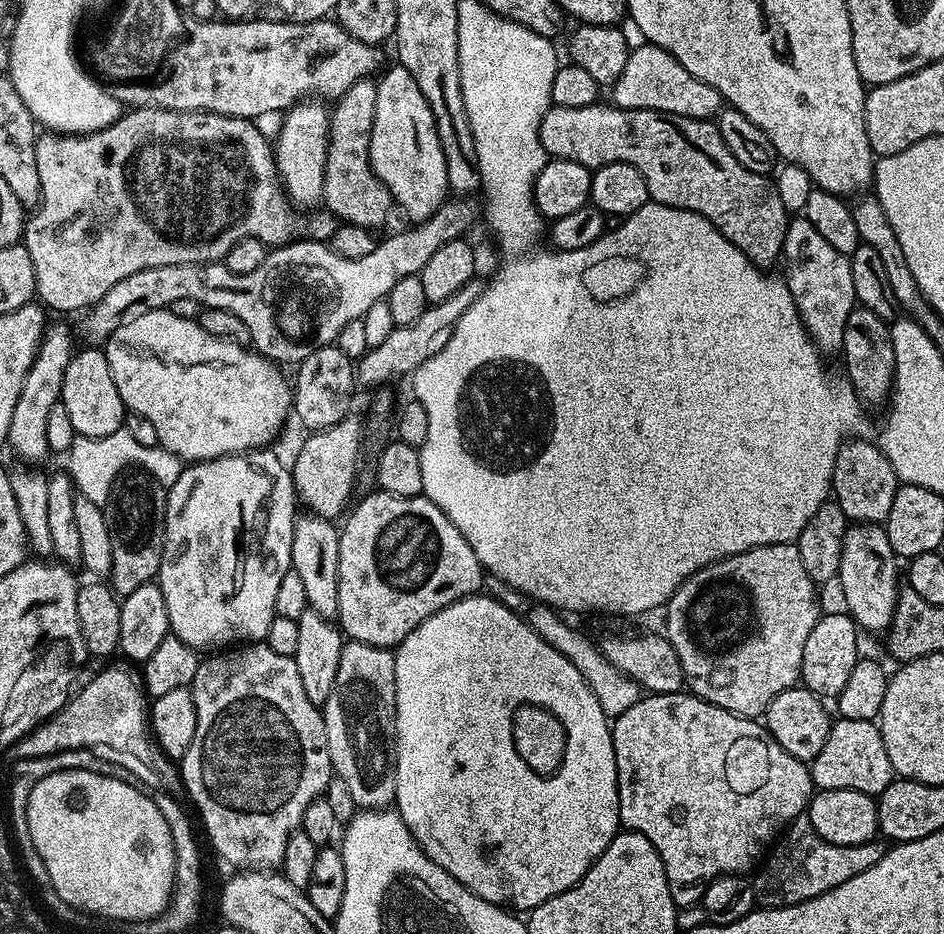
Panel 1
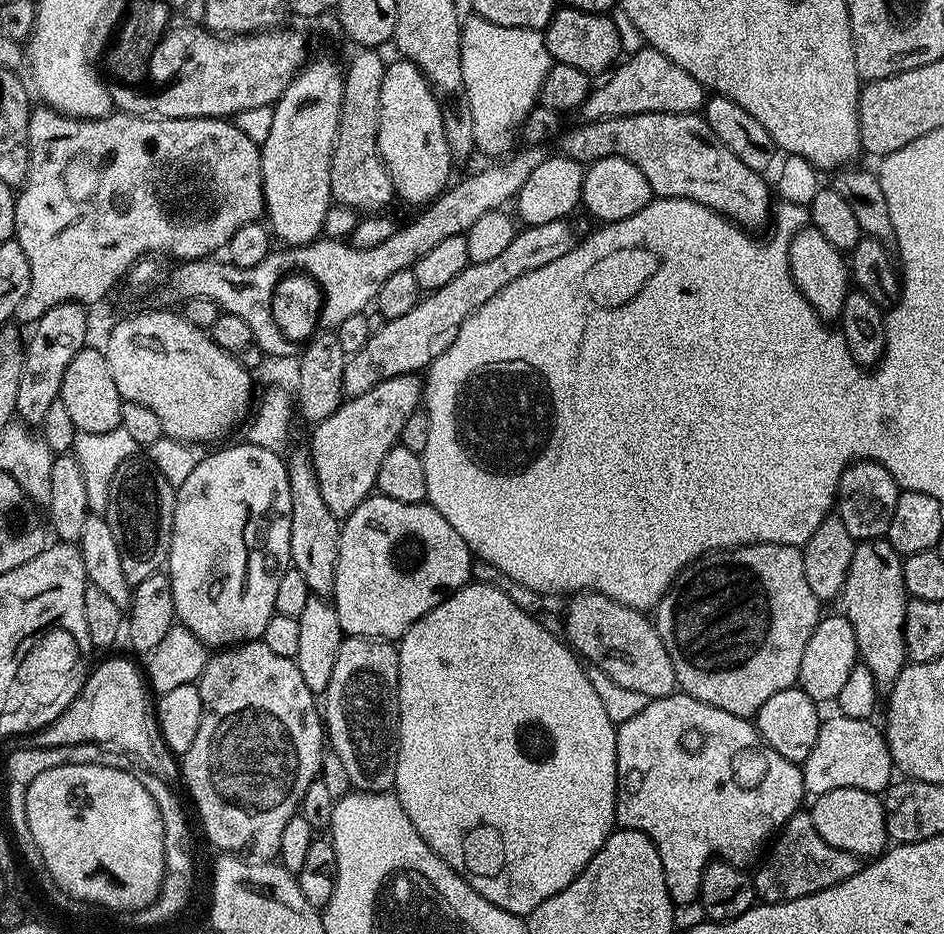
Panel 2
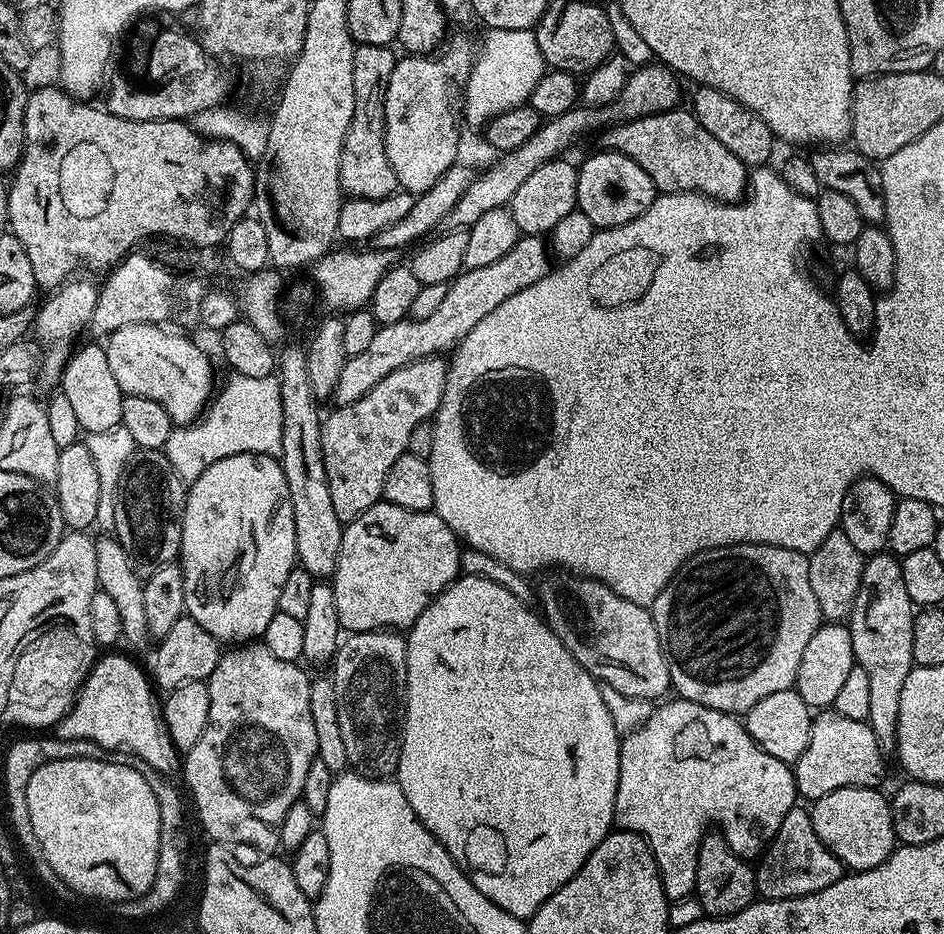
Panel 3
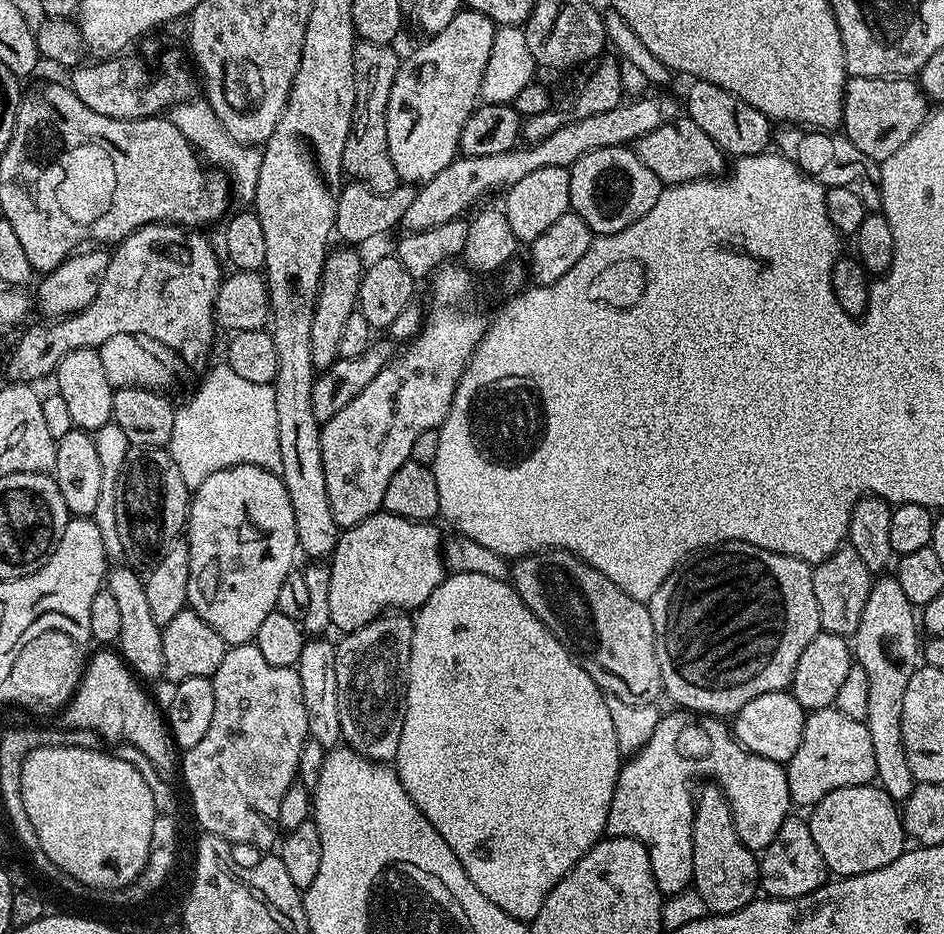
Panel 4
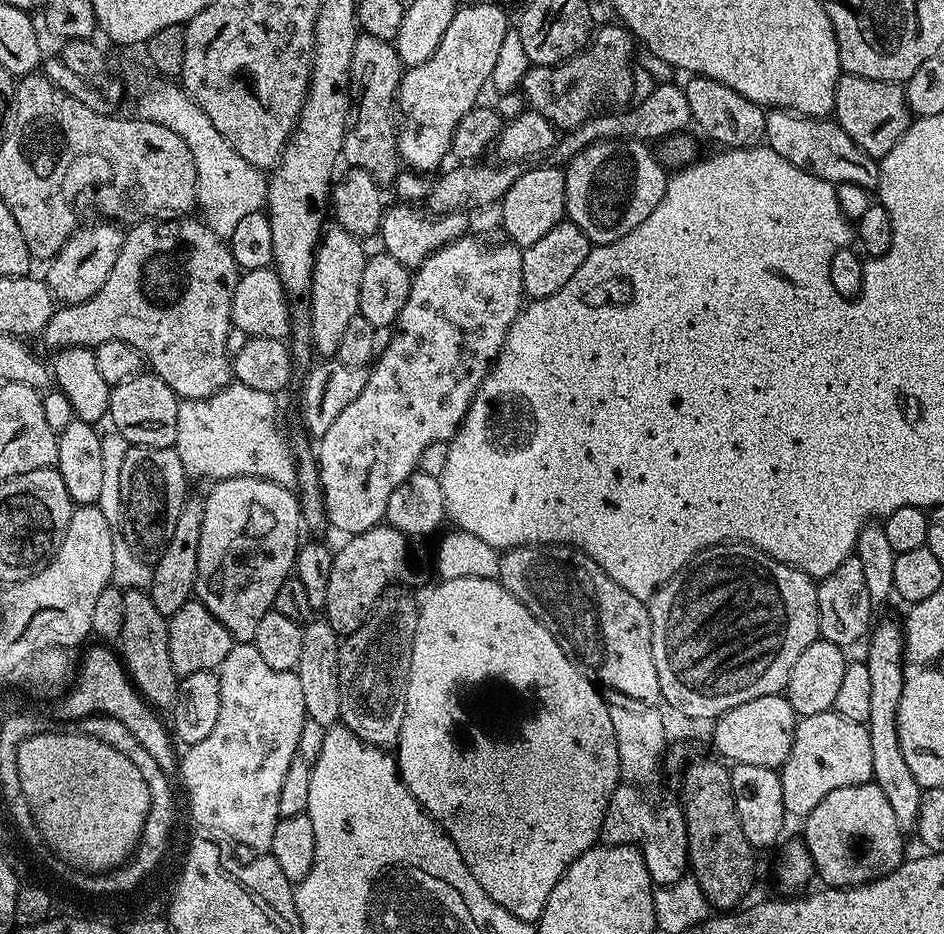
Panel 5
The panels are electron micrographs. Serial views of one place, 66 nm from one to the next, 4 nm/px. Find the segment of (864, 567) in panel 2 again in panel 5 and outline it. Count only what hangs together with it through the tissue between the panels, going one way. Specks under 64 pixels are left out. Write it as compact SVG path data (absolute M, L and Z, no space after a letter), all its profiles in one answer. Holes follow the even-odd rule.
M884 620L871 629L867 637L868 656L866 663L870 670L870 718L868 719L868 733L870 734L870 751L872 758L872 780L886 794L886 799L890 802L890 807L894 810L894 818L898 818L900 831L905 834L915 833L916 823L918 822L918 810L922 806L922 798L925 789L921 788L918 778L914 778L910 766L906 766L906 757L902 754L902 742L898 742L898 702L902 702L902 686L906 679L904 664L906 657L904 654L904 629L899 623L892 620Z

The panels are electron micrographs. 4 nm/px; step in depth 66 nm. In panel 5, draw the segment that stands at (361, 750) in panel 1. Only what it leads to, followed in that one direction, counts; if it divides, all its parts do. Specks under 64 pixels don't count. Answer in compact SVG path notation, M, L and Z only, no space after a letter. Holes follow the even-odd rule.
M389 586L384 589L380 599L376 601L374 607L369 611L359 630L343 637L337 654L338 690L340 691L339 719L342 721L343 727L349 728L359 740L363 740L365 744L372 744L376 748L383 748L385 750L391 749L400 738L402 718L404 717L404 689L408 682L408 667L410 666L410 654L412 653L412 643L414 642L414 630L418 626L418 614L416 613L418 607L417 597L415 595L412 597L404 588L396 587L400 586Z

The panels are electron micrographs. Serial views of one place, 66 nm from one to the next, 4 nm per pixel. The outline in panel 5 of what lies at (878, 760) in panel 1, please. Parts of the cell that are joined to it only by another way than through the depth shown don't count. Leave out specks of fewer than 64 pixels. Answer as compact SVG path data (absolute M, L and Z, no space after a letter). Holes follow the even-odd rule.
M835 710L801 716L796 721L794 742L778 771L782 782L782 802L789 817L803 818L830 794L842 786L858 786L872 780L870 734L867 724L850 722Z

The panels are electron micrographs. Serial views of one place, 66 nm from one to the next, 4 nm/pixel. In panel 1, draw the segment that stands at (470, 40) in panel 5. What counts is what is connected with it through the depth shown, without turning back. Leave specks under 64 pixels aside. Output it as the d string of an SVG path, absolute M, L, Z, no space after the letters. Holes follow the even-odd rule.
M391 66L385 67L383 69L382 75L379 79L376 80L376 89L378 90L378 102L374 102L374 130L370 130L370 166L374 170L374 174L380 181L386 186L386 190L392 195L395 207L397 209L401 208L402 211L405 212L406 215L409 216L409 221L419 222L425 220L426 218L430 218L430 214L434 214L434 210L438 210L444 204L444 201L449 199L450 189L448 186L448 179L446 178L446 158L442 154L442 142L438 142L438 130L436 129L436 123L434 122L434 114L430 110L430 106L426 102L426 98L422 98L422 90L418 90L418 82L414 82L414 78L410 78L410 70L406 70L405 68L401 68L399 66Z

